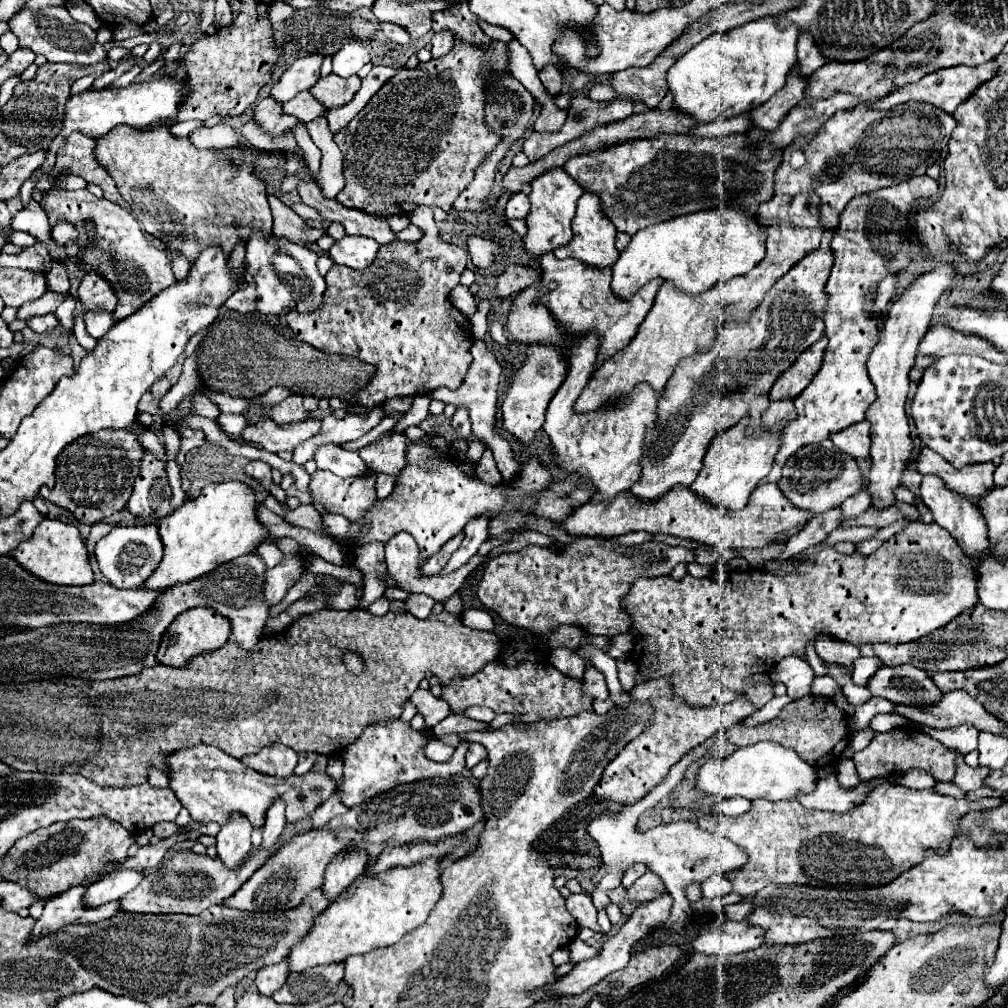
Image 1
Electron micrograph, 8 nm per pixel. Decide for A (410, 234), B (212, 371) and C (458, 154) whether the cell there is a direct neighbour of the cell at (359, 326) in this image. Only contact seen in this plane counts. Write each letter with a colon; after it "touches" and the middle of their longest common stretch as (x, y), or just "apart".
A: touches (413, 241)
B: touches (340, 355)
C: touches (420, 205)

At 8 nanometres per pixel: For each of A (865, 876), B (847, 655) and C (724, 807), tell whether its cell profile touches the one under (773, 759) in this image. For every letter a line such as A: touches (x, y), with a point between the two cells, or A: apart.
A: touches (773, 800)
B: apart
C: touches (735, 796)

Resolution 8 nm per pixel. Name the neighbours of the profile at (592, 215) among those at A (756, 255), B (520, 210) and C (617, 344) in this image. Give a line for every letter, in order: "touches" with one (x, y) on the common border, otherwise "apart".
A: touches (616, 260)
B: apart
C: touches (580, 262)

